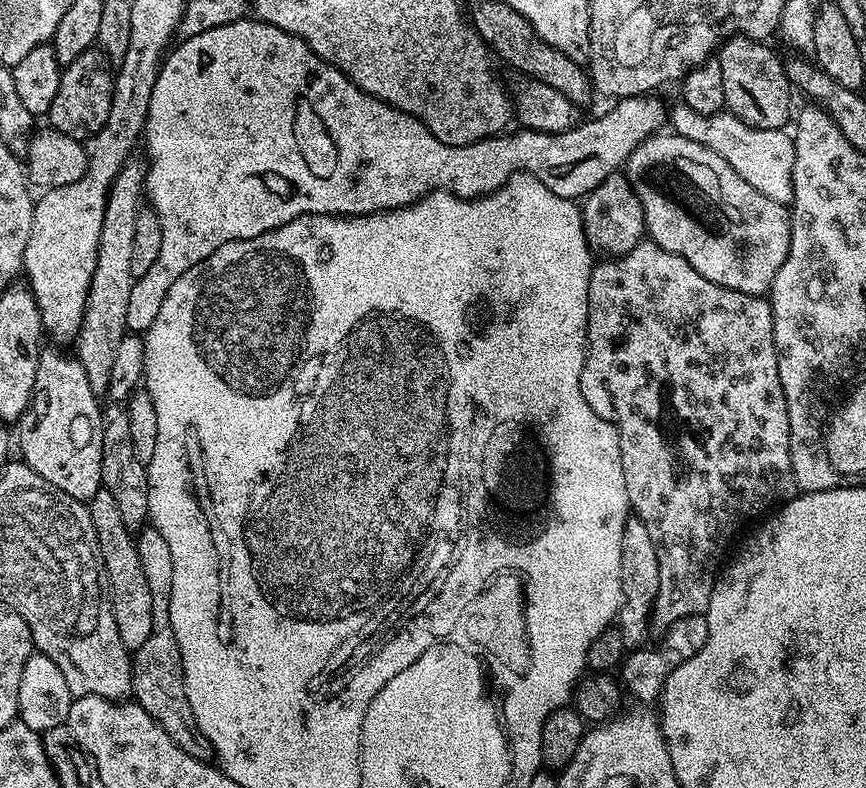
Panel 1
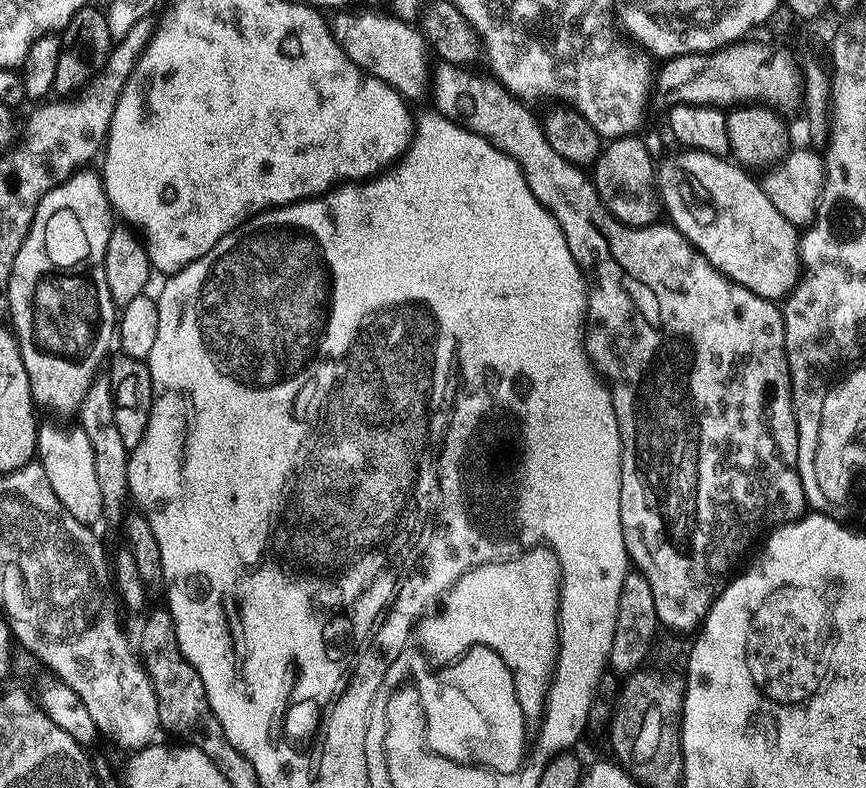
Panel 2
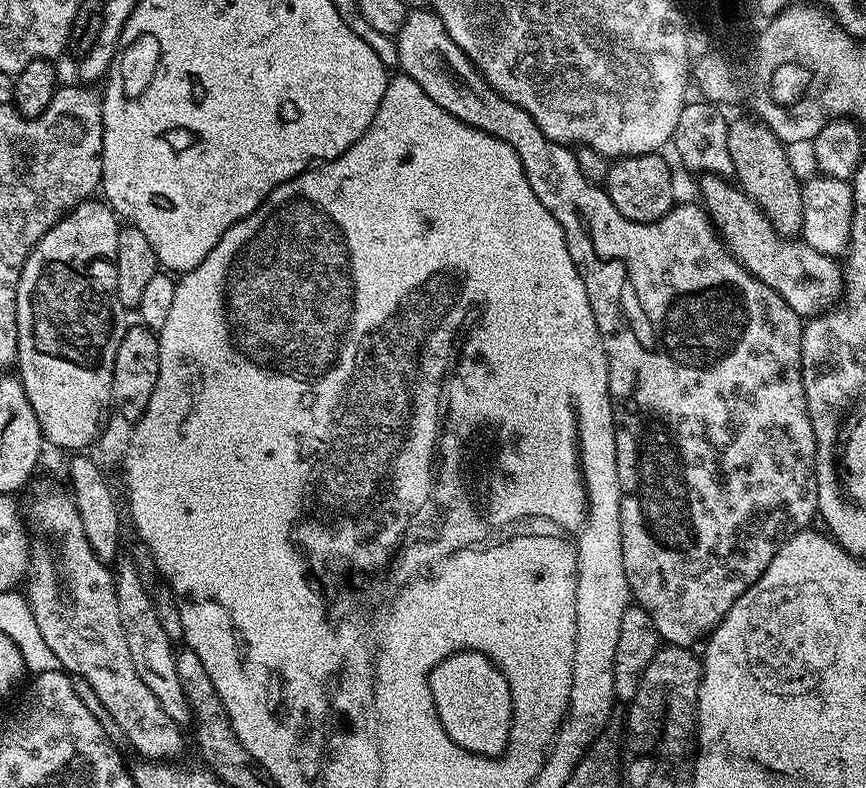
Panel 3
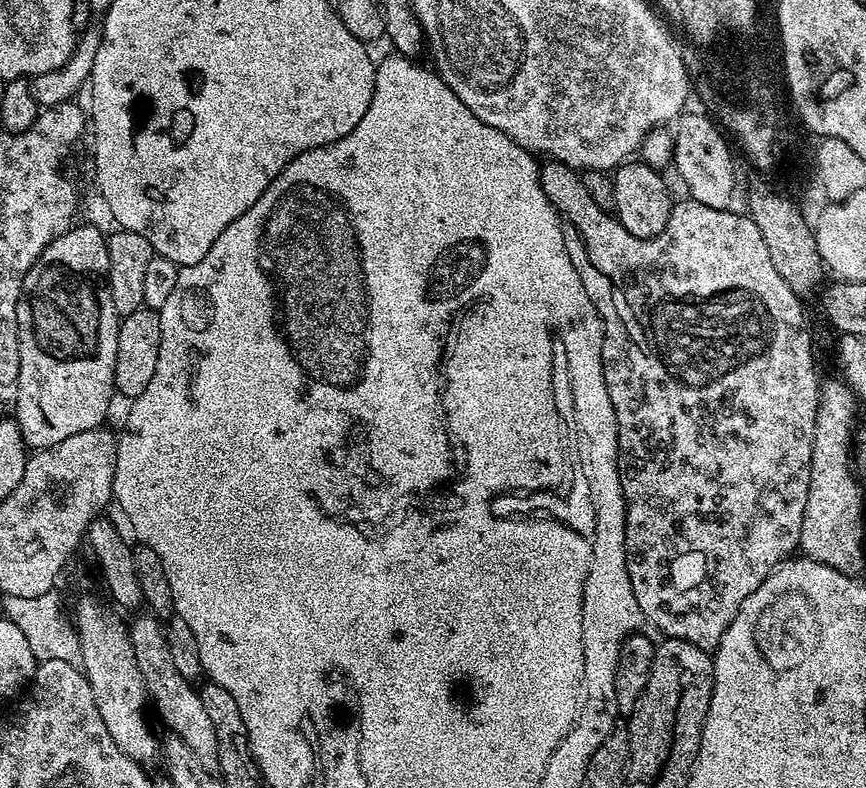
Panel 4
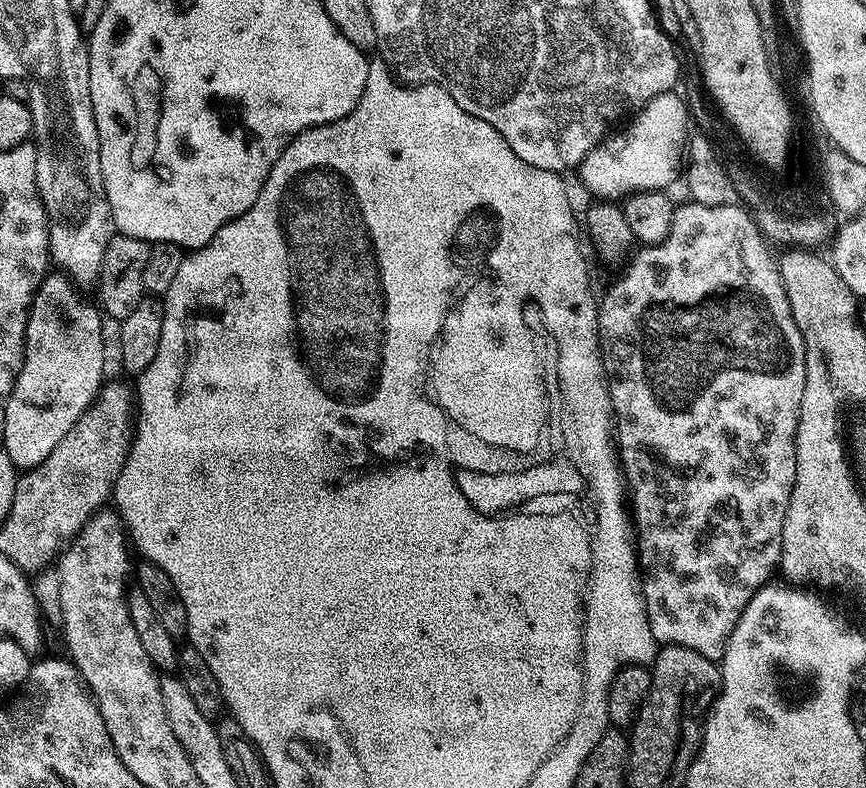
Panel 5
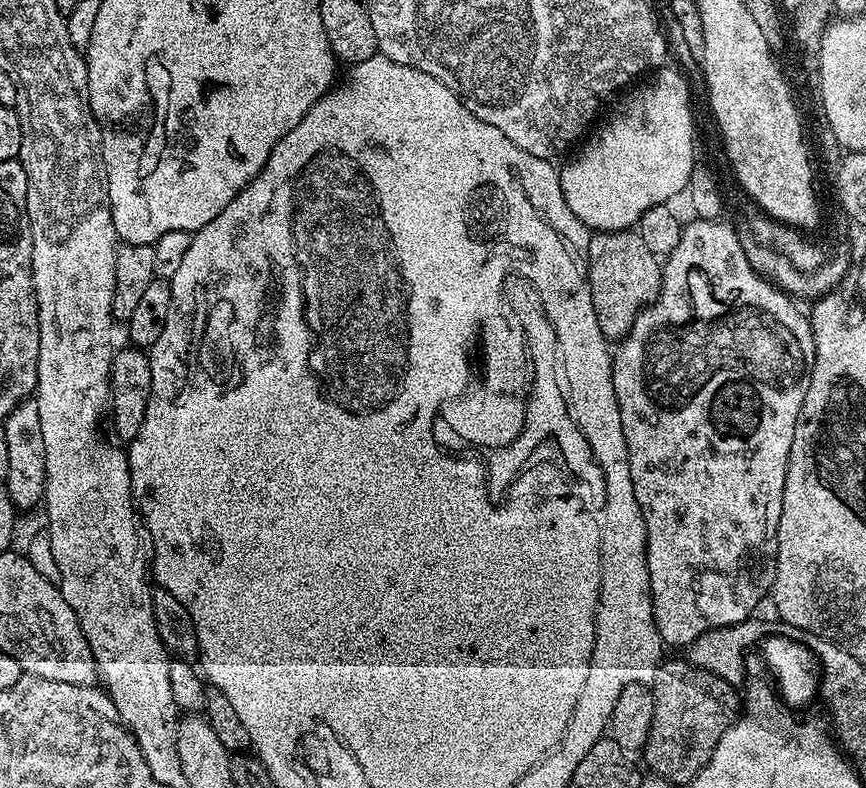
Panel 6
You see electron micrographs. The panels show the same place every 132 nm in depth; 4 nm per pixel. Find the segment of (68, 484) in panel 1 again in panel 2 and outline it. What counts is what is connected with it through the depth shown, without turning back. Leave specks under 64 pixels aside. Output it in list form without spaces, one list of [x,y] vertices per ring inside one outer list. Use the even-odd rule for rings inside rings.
[[[41,423],[36,430],[36,456],[46,470],[46,478],[50,478],[50,486],[54,486],[54,494],[58,494],[62,506],[66,506],[78,522],[95,525],[95,520],[103,517],[104,507],[102,489],[98,487],[98,473],[94,470],[94,446],[90,446],[86,430],[78,426],[67,428],[64,424]]]

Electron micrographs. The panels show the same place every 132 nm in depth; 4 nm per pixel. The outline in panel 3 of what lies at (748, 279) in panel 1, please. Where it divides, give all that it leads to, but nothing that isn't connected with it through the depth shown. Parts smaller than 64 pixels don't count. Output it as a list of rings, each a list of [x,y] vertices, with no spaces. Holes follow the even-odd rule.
[[[701,175],[699,203],[708,214],[725,248],[736,257],[751,276],[756,276],[766,286],[770,286],[783,298],[790,310],[794,310],[801,318],[811,318],[826,312],[841,303],[844,295],[844,273],[841,265],[833,257],[814,250],[803,239],[779,236],[760,207],[739,187],[733,186],[727,179],[718,176]]]

